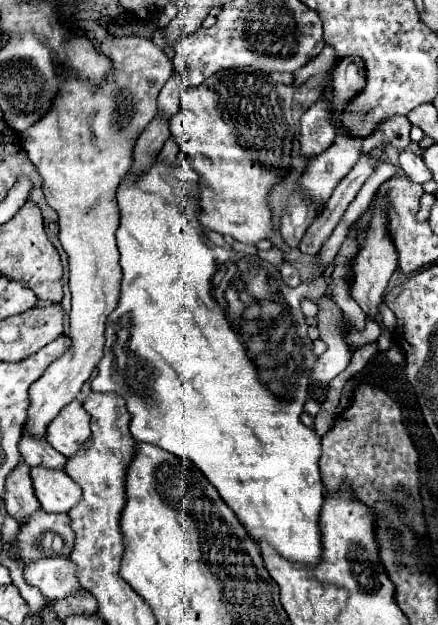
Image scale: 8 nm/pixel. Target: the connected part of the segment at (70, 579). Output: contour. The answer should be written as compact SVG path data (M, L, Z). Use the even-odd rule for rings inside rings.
M48 557L30 563L24 567L24 575L48 601L66 599L84 589L76 577L76 563L66 557Z

